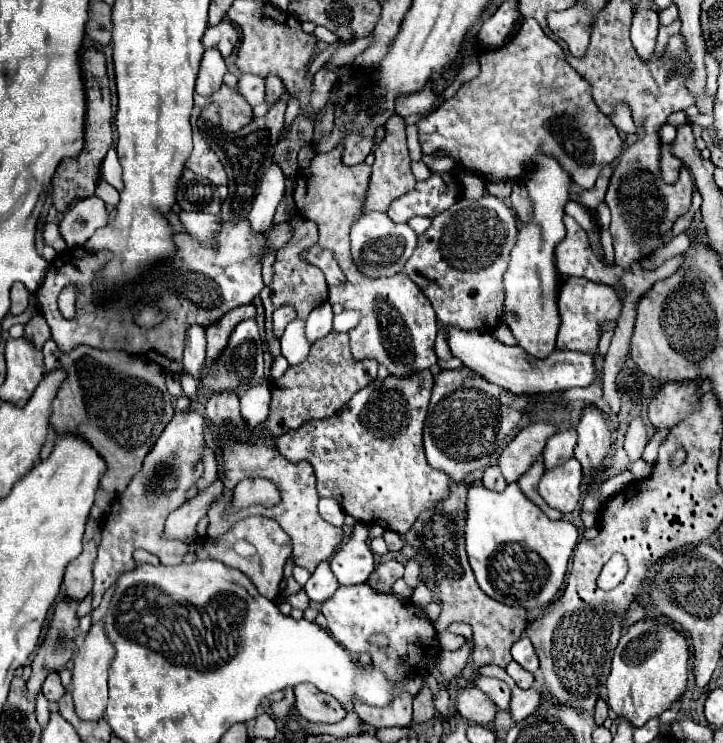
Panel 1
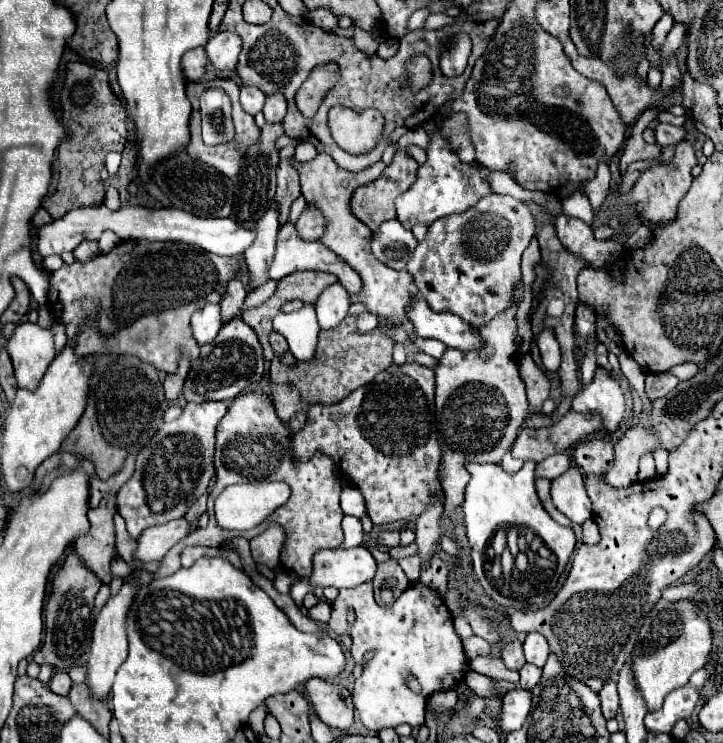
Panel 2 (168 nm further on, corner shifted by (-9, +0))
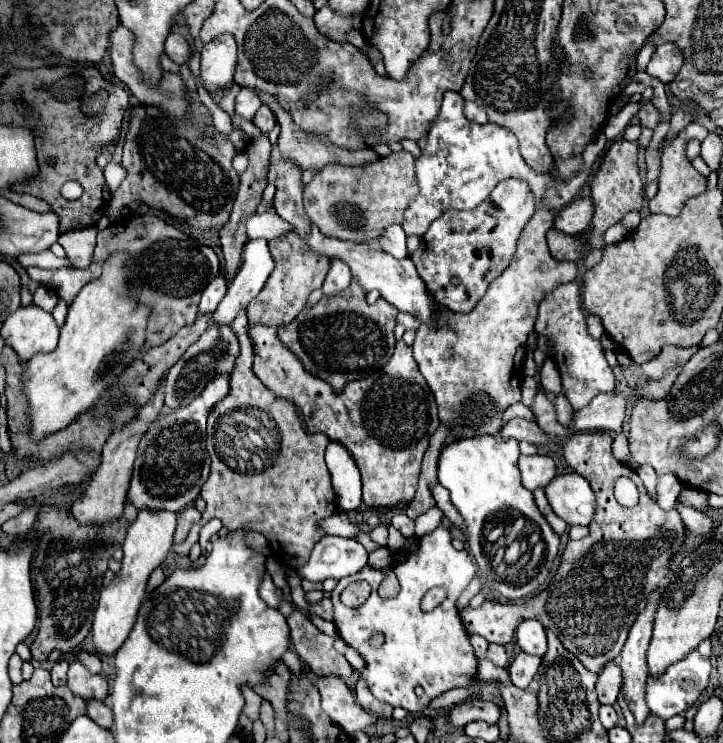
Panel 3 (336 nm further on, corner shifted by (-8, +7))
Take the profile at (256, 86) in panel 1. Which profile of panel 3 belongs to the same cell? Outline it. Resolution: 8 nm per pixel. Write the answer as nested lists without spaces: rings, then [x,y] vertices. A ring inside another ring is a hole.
[[[242,88],[240,94],[236,96],[236,114],[244,116],[246,120],[252,120],[252,114],[256,114],[260,106],[262,106],[260,96],[252,88]]]

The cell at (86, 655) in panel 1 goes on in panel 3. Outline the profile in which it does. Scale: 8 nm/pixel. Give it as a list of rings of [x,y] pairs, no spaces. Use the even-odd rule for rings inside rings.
[[[140,510],[138,518],[130,524],[126,540],[124,540],[124,560],[122,570],[114,576],[114,580],[100,592],[98,608],[92,622],[92,642],[98,654],[112,656],[126,642],[134,622],[138,608],[144,598],[146,582],[150,572],[164,562],[170,552],[172,536],[176,528],[176,514],[168,510]]]

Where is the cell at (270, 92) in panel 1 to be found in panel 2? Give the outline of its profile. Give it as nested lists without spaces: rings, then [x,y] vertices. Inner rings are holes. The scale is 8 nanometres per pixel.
[[[277,95],[277,97],[267,97],[265,107],[263,107],[263,115],[267,123],[281,123],[283,117],[287,113],[287,101],[285,97]]]

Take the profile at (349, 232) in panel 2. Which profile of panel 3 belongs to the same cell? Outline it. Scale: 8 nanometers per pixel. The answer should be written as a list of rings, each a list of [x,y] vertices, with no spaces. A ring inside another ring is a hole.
[[[258,92],[262,102],[268,104],[276,118],[278,118],[278,124],[282,128],[280,132],[280,138],[278,138],[278,148],[280,148],[280,154],[284,160],[290,160],[290,162],[296,162],[296,166],[300,166],[300,170],[316,170],[320,172],[326,164],[342,164],[342,166],[366,166],[366,164],[372,164],[372,162],[378,162],[380,160],[380,154],[376,154],[374,150],[370,148],[364,148],[364,150],[356,150],[356,152],[350,152],[350,150],[344,150],[344,148],[338,148],[334,146],[332,142],[328,142],[324,136],[316,136],[316,134],[306,134],[306,132],[300,132],[296,128],[296,124],[292,122],[292,118],[276,104],[274,98],[268,98],[268,94],[262,94]]]

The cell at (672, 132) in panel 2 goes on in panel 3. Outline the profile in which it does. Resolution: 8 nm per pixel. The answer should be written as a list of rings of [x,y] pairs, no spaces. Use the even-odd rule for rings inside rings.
[[[646,102],[646,104],[642,104],[642,108],[640,108],[640,112],[638,112],[638,116],[636,116],[638,120],[640,120],[640,124],[642,126],[646,126],[646,128],[658,128],[658,124],[662,122],[662,116],[660,116],[660,110],[656,108],[656,106],[652,106],[650,102]]]

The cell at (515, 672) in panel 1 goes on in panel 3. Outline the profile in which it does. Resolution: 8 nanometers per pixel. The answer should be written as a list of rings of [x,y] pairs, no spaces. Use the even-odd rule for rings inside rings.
[[[524,652],[514,656],[514,660],[510,662],[510,668],[508,668],[512,684],[518,686],[518,688],[526,688],[532,682],[534,674],[538,672],[540,662],[542,660],[538,656],[530,656],[530,654],[524,654]]]

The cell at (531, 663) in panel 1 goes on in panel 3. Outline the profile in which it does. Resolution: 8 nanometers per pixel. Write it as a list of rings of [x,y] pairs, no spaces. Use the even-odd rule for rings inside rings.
[[[524,620],[516,630],[516,640],[522,652],[544,656],[546,654],[546,630],[536,620]]]

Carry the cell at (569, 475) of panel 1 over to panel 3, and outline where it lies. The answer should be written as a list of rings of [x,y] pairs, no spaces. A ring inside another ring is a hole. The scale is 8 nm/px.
[[[574,472],[558,474],[544,488],[544,492],[552,510],[570,526],[574,524],[586,526],[594,518],[596,498],[584,476]]]

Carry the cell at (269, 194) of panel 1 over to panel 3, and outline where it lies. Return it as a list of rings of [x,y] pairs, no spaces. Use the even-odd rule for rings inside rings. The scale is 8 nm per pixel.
[[[250,240],[244,246],[244,262],[212,316],[214,322],[232,324],[238,310],[248,306],[248,302],[256,298],[256,294],[264,288],[264,282],[268,280],[272,270],[274,262],[268,248],[268,240]]]

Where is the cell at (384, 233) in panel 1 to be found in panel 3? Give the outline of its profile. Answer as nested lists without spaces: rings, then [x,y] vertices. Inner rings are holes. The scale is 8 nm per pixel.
[[[392,224],[384,230],[384,234],[378,238],[378,248],[392,254],[394,258],[402,260],[408,256],[408,250],[406,250],[406,234],[402,230],[400,224]]]

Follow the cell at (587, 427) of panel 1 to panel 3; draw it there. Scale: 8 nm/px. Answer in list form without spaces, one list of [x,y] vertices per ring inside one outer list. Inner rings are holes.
[[[568,282],[546,294],[538,308],[536,332],[546,334],[552,340],[550,356],[558,364],[562,376],[562,390],[566,390],[566,396],[572,406],[586,406],[594,396],[602,392],[614,392],[614,372],[604,358],[600,342],[594,340],[586,330],[584,312],[580,306],[580,288],[576,282]]]

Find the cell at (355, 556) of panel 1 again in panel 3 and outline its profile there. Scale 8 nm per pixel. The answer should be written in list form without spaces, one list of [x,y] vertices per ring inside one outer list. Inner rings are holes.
[[[324,536],[312,550],[306,566],[298,570],[302,580],[324,582],[326,578],[346,578],[360,572],[368,564],[366,548],[352,538]]]

